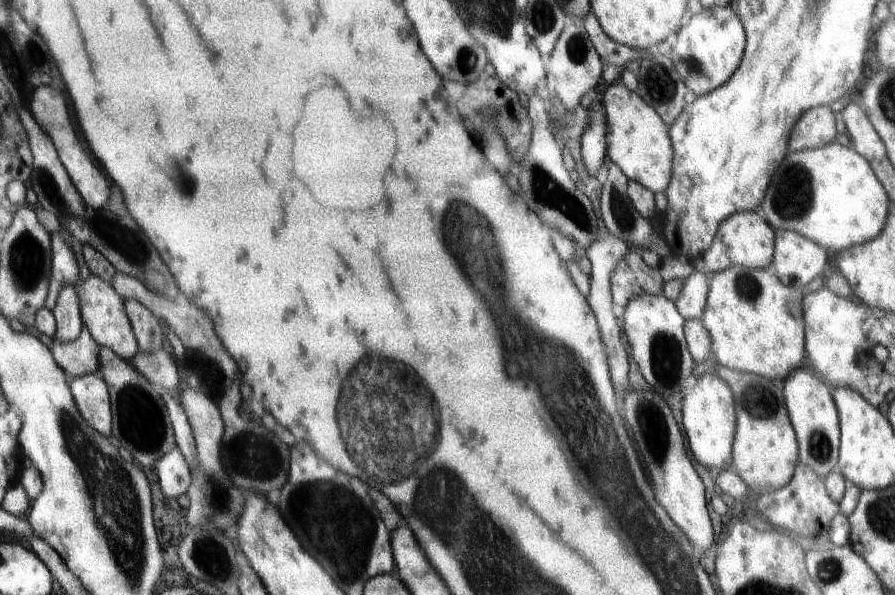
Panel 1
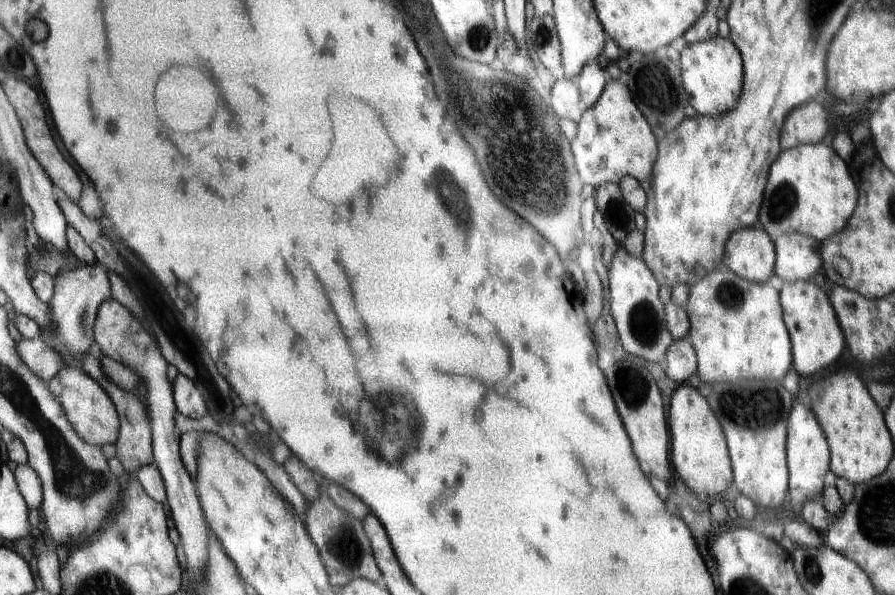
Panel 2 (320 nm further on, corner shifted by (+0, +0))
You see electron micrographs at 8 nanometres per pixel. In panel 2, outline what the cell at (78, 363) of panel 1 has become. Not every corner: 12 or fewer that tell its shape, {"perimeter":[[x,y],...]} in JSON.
{"perimeter":[[42,337],[18,344],[26,364],[49,383],[68,367]]}

